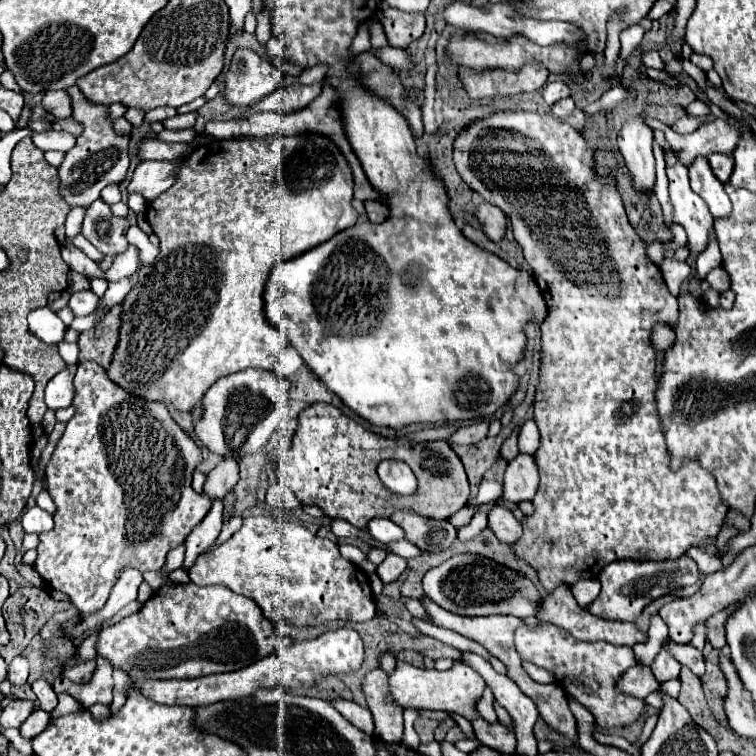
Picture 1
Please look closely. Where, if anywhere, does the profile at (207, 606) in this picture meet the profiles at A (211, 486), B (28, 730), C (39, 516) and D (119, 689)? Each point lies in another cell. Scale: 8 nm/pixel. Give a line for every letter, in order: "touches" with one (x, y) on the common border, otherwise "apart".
A: apart
B: apart
C: apart
D: touches (125, 672)

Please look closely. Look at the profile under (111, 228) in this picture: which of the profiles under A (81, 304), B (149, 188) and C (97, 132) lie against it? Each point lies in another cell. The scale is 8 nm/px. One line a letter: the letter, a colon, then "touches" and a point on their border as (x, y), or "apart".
A: apart
B: apart
C: touches (92, 202)

